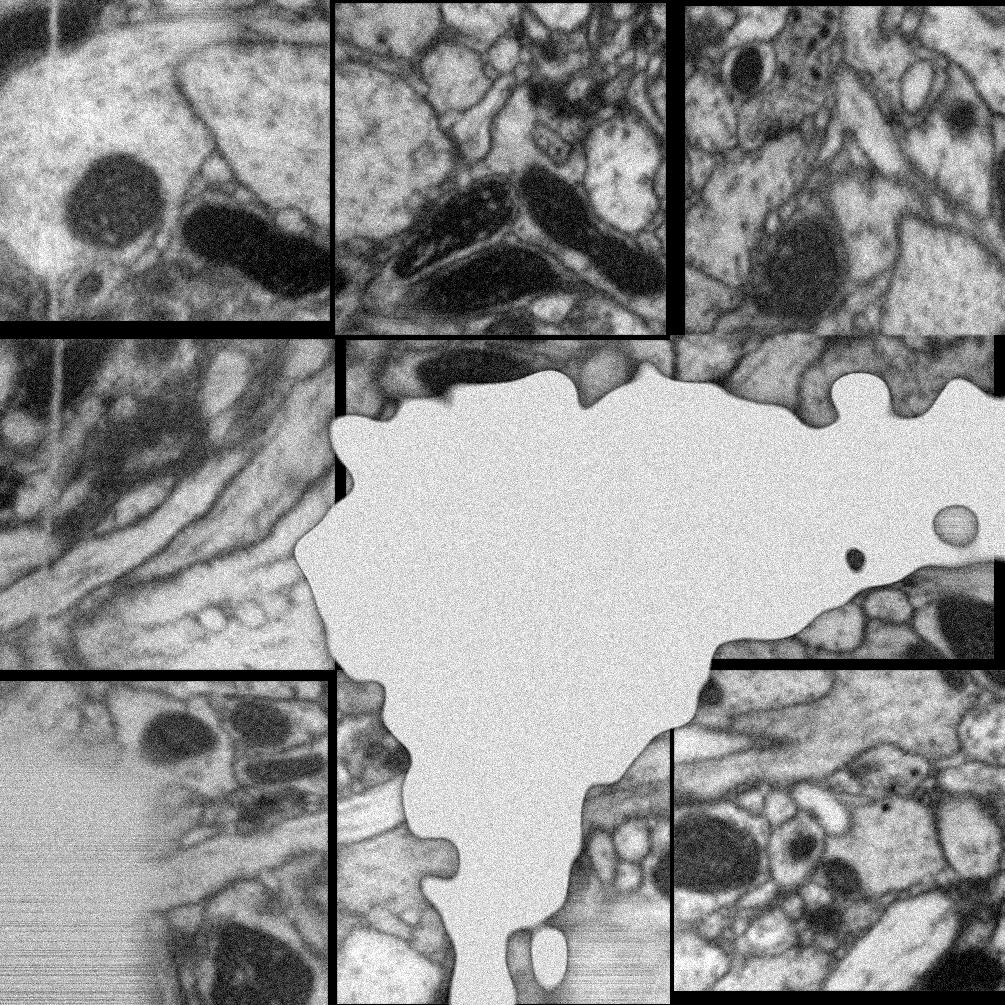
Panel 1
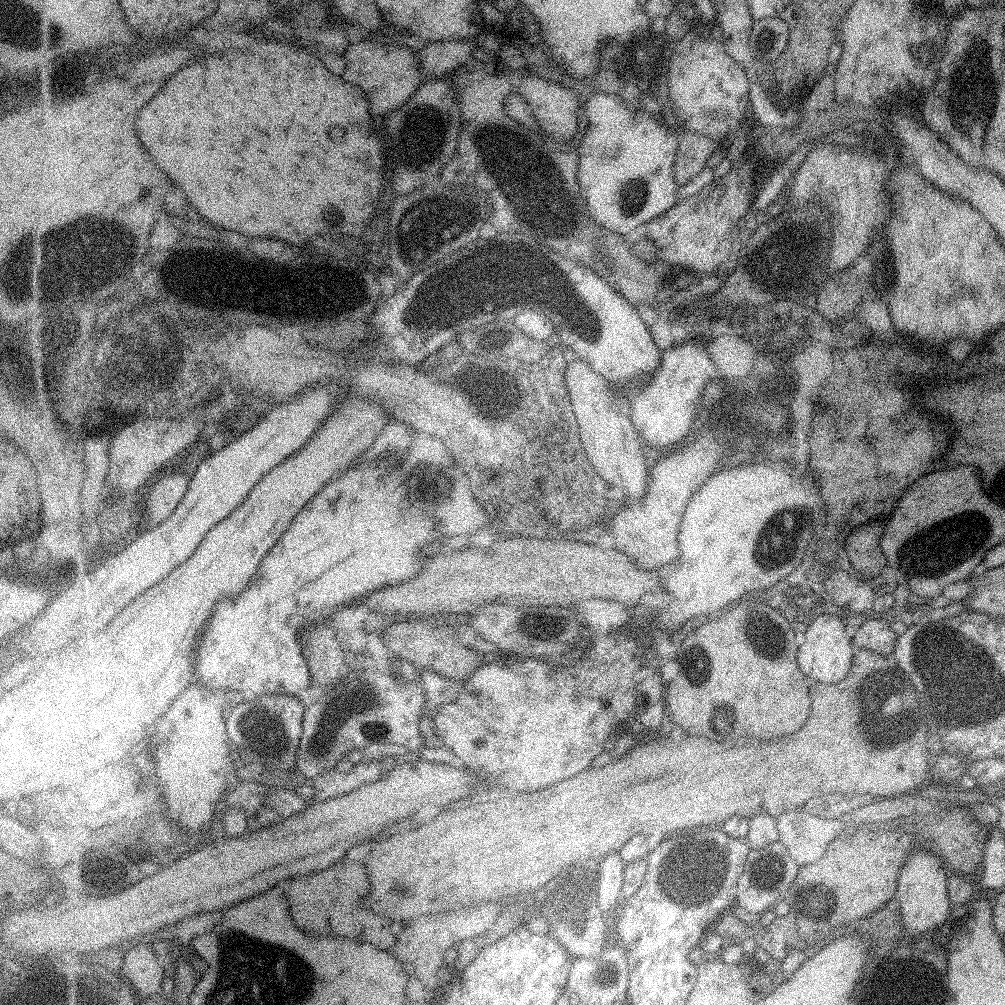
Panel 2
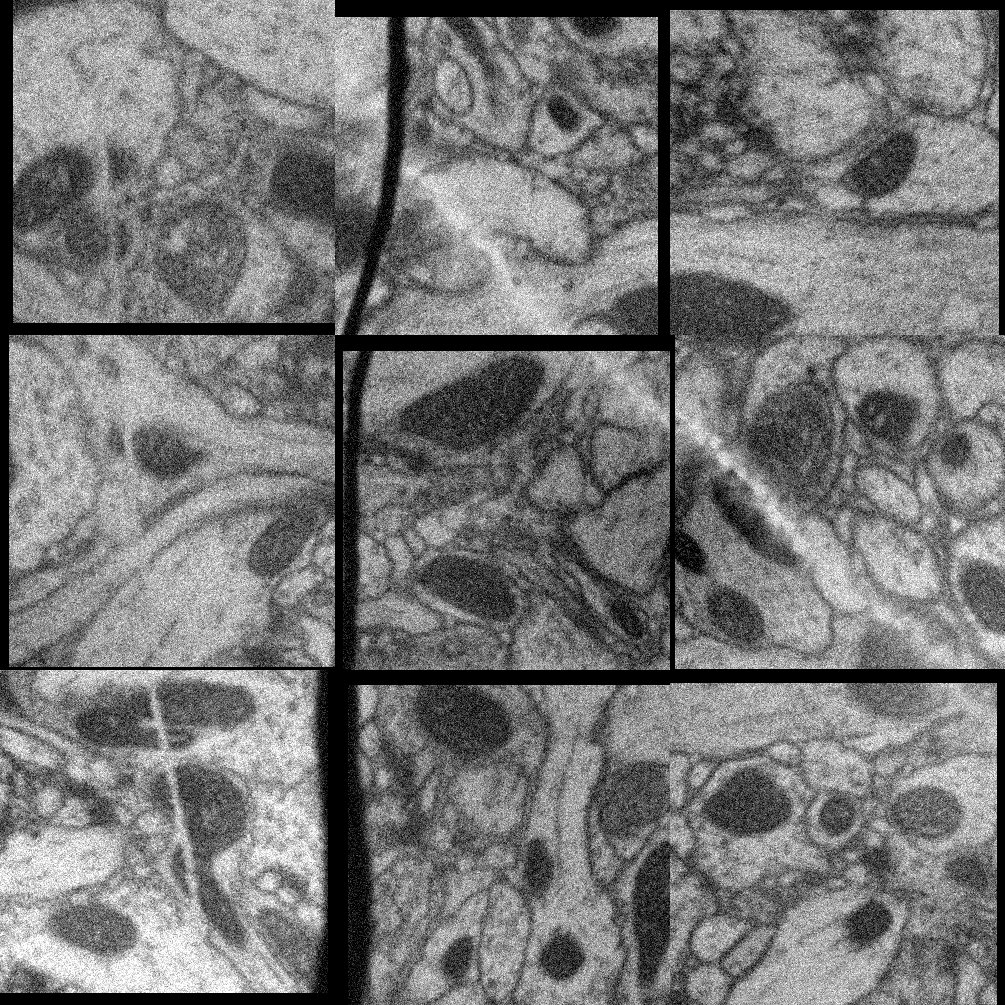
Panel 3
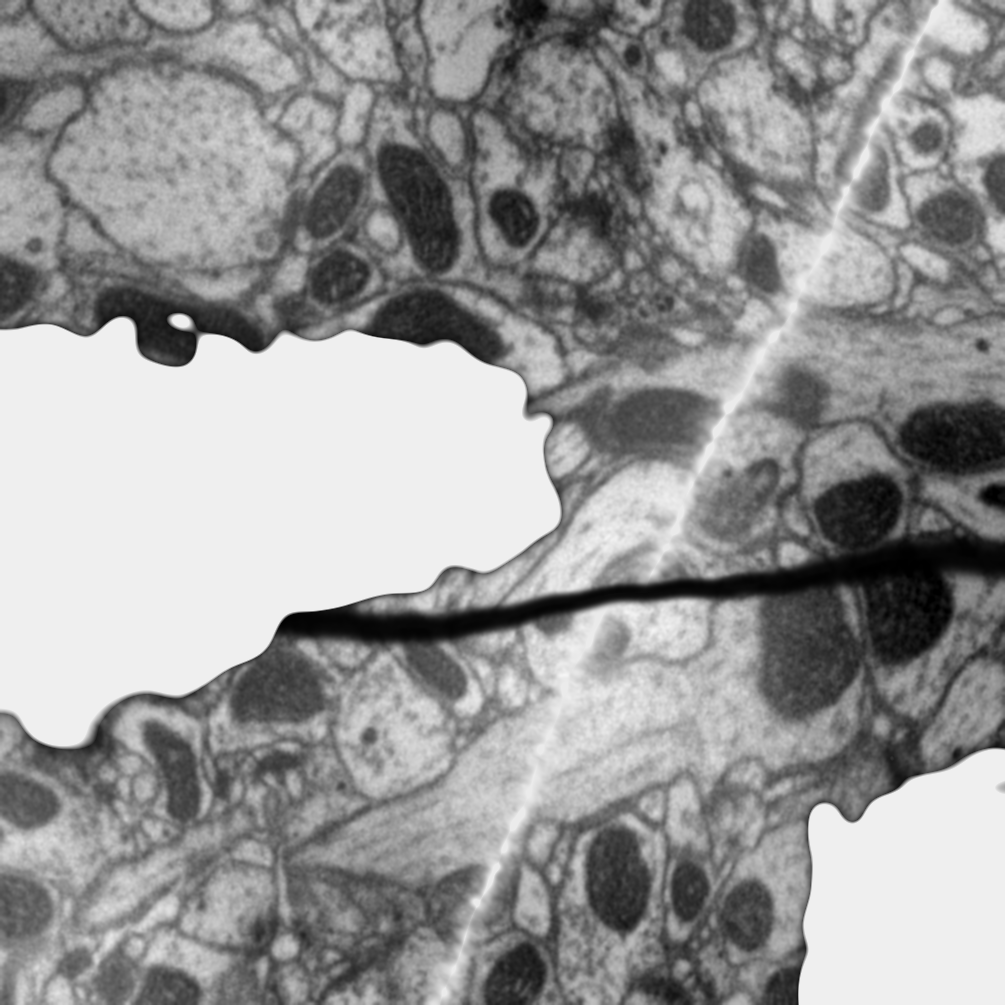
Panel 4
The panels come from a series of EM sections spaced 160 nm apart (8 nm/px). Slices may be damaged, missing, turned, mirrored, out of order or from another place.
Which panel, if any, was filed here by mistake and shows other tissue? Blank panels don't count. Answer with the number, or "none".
none

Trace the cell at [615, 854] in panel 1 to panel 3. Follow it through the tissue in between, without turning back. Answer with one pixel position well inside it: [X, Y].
[681, 834]

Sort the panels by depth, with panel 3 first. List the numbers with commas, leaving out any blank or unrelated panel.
3, 4, 2, 1

